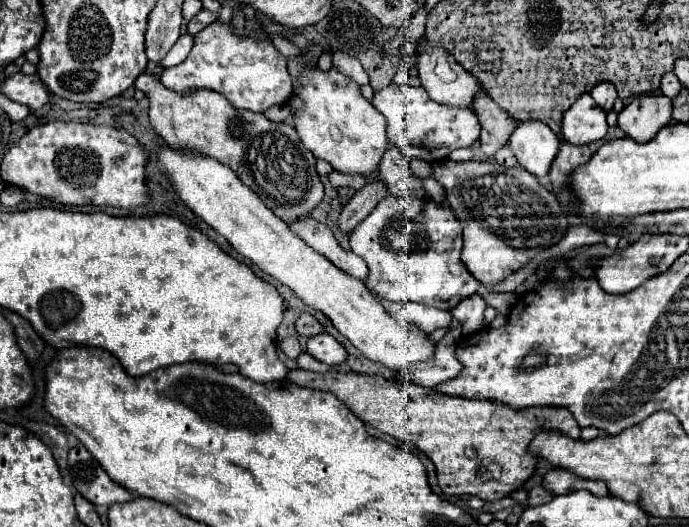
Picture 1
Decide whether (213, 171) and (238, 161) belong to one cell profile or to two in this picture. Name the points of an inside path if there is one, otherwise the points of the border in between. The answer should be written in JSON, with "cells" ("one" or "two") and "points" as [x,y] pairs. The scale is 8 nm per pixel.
{"cells":"two","points":[[164,144],[175,149],[201,153],[201,155],[213,158],[229,166],[246,186],[249,186],[258,194],[262,202],[280,220],[288,223]]}

